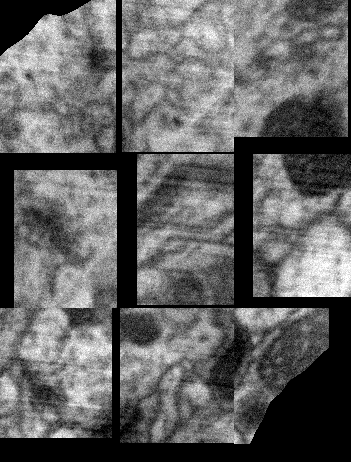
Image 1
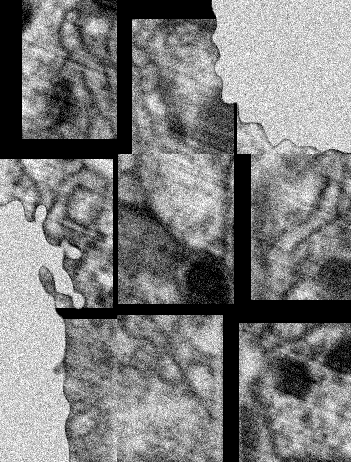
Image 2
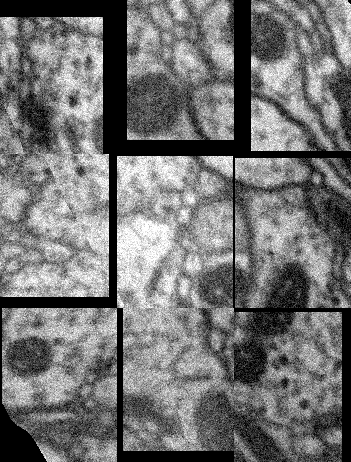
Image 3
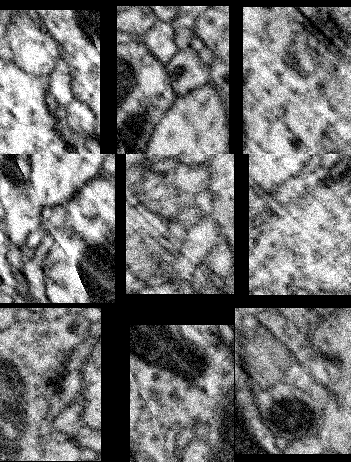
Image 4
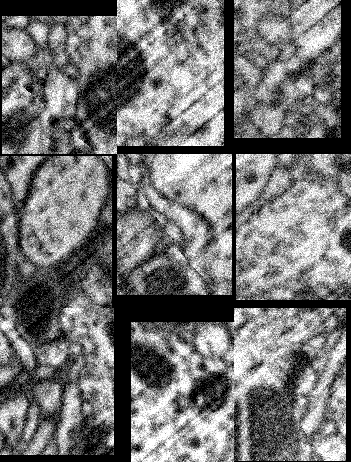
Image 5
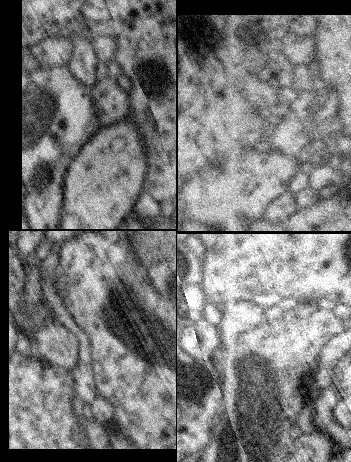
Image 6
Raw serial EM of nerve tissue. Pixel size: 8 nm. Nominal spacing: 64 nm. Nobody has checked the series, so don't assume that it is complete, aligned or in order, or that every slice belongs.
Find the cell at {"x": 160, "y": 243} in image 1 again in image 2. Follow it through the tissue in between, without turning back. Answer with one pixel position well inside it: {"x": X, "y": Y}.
{"x": 281, "y": 270}

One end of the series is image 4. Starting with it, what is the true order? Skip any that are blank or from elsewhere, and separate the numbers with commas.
4, 6, 3, 5, 2, 1

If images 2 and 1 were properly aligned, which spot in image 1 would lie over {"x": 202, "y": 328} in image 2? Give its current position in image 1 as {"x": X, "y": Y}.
{"x": 165, "y": 129}

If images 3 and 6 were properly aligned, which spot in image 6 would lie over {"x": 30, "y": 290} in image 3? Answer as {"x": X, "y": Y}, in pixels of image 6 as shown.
{"x": 325, "y": 222}

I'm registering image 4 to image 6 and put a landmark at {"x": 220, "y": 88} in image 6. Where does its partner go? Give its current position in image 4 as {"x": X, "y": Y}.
{"x": 344, "y": 87}

